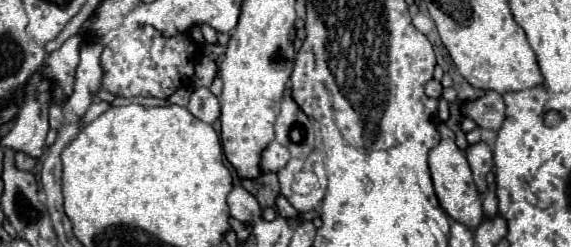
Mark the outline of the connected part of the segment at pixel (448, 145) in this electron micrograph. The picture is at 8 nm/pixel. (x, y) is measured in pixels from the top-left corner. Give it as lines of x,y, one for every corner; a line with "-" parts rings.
445,125
439,127
439,133
441,133
439,145
429,151
429,169
431,169
435,193
439,197
441,207
445,209
445,213
451,219
467,225
469,229
475,229
483,221
483,203
481,203
479,191
477,191
475,183
473,183
471,167
469,167
469,163
465,159
465,153
455,145
455,133

